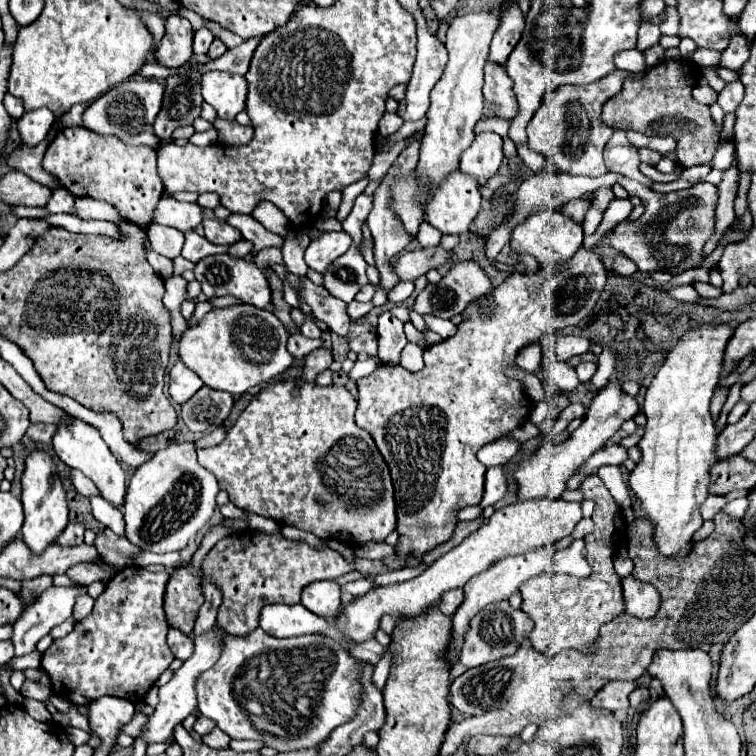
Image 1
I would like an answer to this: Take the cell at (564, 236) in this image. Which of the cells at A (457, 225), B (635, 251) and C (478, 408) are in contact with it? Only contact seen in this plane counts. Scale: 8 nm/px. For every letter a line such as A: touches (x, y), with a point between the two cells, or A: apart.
A: apart
B: apart
C: touches (565, 261)

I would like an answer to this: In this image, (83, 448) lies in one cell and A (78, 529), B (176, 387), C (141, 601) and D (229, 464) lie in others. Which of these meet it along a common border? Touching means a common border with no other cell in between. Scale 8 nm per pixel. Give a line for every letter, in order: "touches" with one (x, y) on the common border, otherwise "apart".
A: apart
B: apart
C: apart
D: apart

